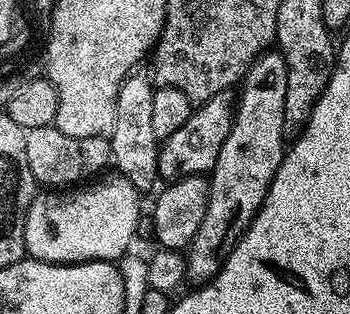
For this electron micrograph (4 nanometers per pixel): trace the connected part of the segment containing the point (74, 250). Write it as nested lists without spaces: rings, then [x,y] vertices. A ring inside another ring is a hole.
[[[102,174],[84,185],[33,196],[25,218],[25,254],[40,263],[117,261],[130,250],[141,219],[141,199],[128,174]]]

